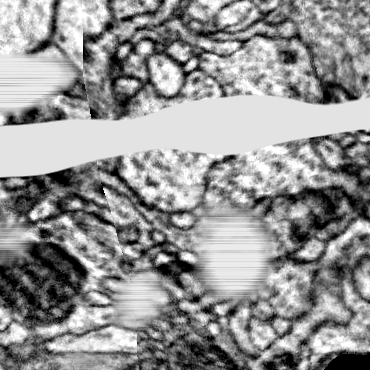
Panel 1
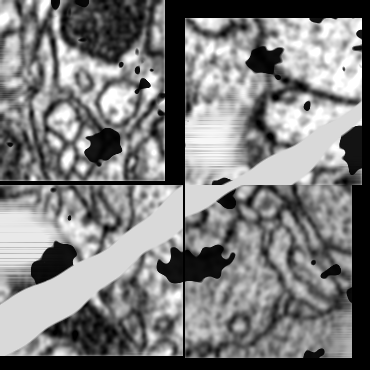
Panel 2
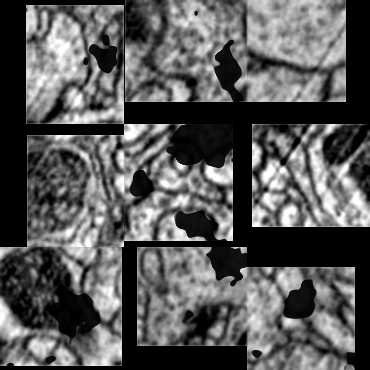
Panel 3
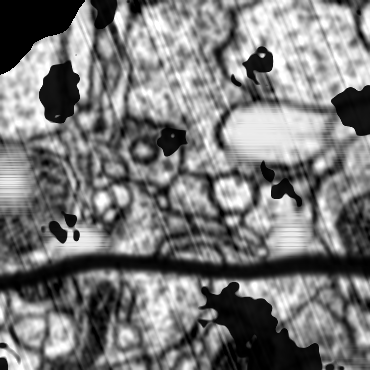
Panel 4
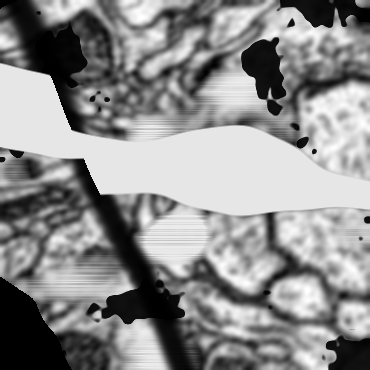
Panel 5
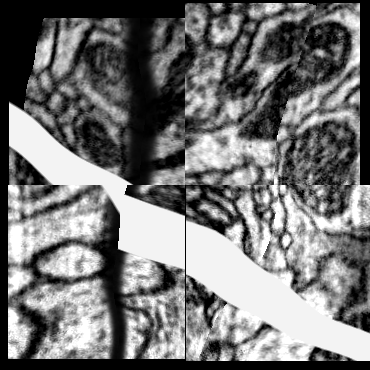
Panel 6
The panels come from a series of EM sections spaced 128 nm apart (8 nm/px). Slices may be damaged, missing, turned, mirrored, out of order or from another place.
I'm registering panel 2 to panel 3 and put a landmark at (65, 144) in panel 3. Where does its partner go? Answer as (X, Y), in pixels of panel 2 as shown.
(6, 111)

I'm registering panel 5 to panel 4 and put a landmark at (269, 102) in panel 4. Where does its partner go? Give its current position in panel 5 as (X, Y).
(282, 235)

